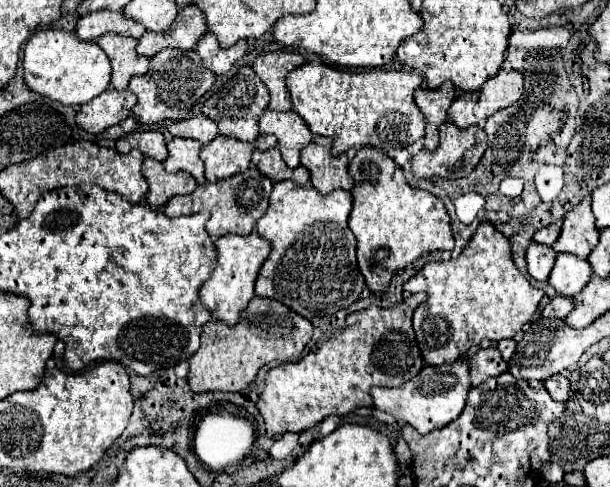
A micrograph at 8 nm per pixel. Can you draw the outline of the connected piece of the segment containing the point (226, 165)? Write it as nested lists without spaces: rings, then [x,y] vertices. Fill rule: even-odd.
[[[218,134],[200,152],[200,158],[206,166],[206,180],[218,182],[232,174],[248,170],[252,152],[256,148],[268,150],[272,146],[276,146],[276,136],[270,134],[260,134],[254,142],[240,142],[238,138],[224,138],[222,134]]]

